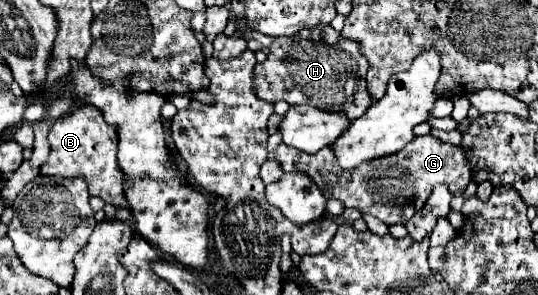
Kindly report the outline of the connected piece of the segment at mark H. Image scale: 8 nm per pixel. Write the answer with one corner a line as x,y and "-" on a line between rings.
318,24
310,30
300,30
294,38
274,38
268,58
262,64
256,64
252,82
254,82
256,96
262,100
270,100
270,102
286,100
292,106
310,104
330,112
342,110
350,120
356,120
372,104
370,94
366,90
366,70
368,70
368,62
366,58
362,58
356,42
346,42
332,26

